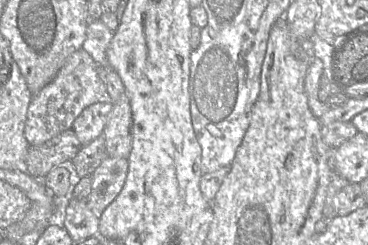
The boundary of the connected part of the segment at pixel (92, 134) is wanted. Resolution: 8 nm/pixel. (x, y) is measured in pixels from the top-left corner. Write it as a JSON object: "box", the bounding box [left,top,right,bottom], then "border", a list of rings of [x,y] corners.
{"box":[72,101,112,146],"border":[[[99,101],[85,108],[75,119],[72,129],[82,146],[103,134],[112,107],[111,101]]]}

